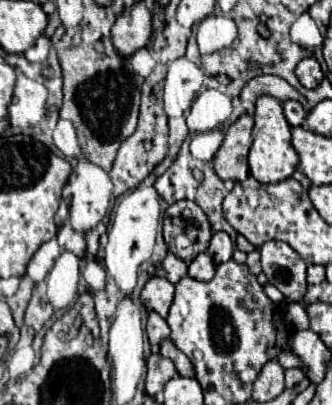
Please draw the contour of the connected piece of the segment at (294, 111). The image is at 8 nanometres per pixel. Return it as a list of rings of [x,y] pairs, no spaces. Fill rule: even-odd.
[[[288,100],[282,104],[284,106],[284,114],[286,114],[286,120],[290,126],[300,126],[304,124],[304,118],[306,118],[306,110],[300,102],[294,102],[294,100]]]

